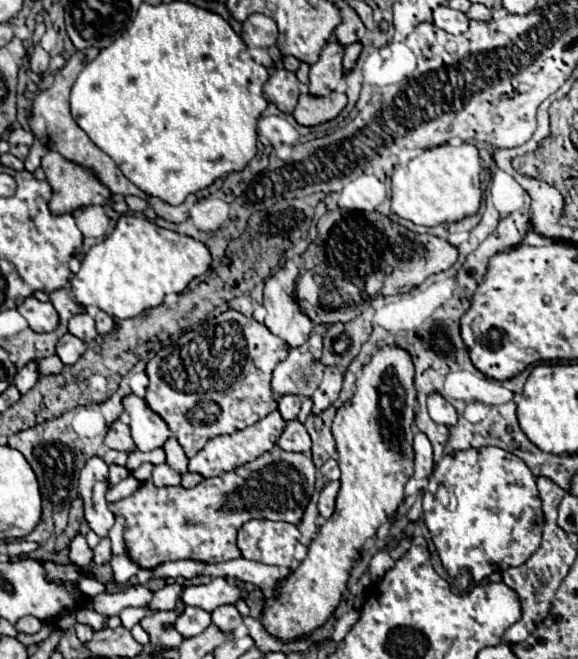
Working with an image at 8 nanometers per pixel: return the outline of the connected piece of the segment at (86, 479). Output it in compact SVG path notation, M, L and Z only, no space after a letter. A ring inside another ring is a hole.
M90 457L80 471L80 497L84 499L84 515L90 529L100 537L108 537L108 531L114 525L114 513L108 509L104 499L108 489L106 477L108 465L102 457Z

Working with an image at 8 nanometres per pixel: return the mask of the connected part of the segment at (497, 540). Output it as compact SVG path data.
M484 447L450 453L434 467L424 491L424 521L448 575L456 577L466 571L478 583L494 571L500 573L508 567L522 565L540 547L544 515L536 489L536 477L524 461L504 449Z

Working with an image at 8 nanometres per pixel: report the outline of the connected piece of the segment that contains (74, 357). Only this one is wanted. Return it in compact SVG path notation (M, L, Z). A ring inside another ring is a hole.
M66 333L56 345L56 355L62 359L64 365L74 365L84 353L84 349L86 349L86 343L82 339L74 337L72 333Z

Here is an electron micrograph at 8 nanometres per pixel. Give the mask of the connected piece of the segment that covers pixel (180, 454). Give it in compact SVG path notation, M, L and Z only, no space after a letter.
M170 437L166 443L164 443L164 451L166 451L166 463L178 471L180 475L188 473L188 457L184 453L184 449L180 447L178 439L176 437Z

